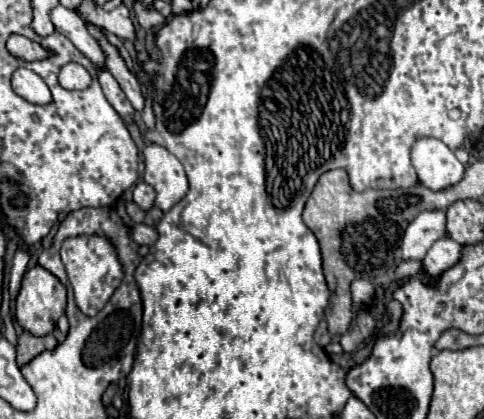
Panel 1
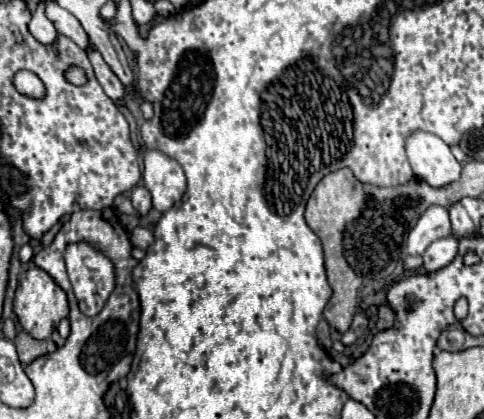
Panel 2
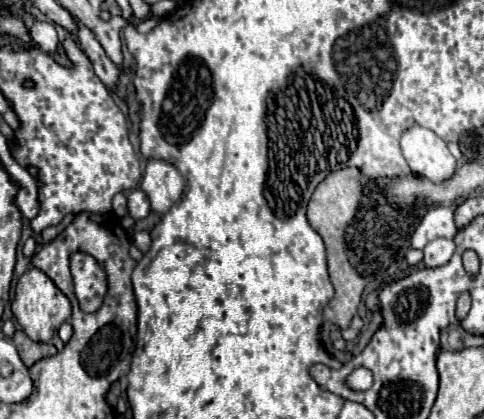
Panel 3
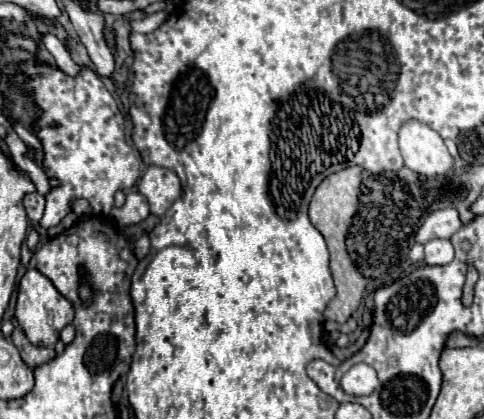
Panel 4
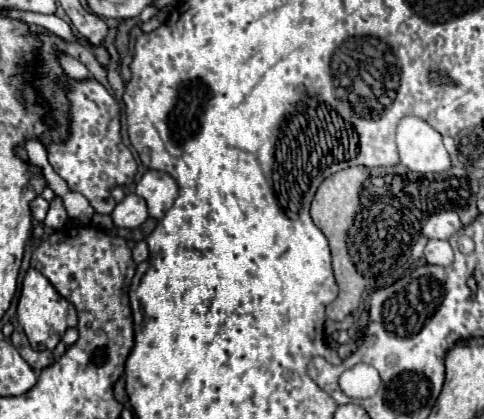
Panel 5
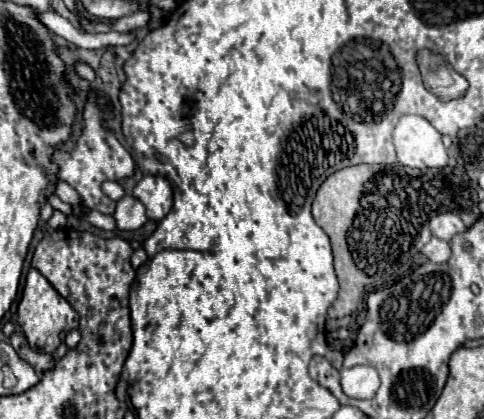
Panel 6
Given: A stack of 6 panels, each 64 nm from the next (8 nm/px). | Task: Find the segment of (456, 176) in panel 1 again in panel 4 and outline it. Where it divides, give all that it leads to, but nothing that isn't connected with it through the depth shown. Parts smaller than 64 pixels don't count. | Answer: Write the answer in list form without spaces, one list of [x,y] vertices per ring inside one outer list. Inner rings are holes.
[[[404,122],[398,132],[398,144],[406,168],[418,174],[440,176],[446,174],[454,164],[442,136],[424,122]]]

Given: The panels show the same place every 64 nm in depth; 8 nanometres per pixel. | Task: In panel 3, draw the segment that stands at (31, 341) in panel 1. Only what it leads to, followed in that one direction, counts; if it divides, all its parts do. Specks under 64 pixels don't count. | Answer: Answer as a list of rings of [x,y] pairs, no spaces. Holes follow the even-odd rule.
[[[16,330],[16,334],[14,334],[14,344],[16,344],[16,348],[18,348],[18,352],[20,352],[20,358],[22,358],[22,362],[30,368],[32,364],[36,364],[38,360],[42,360],[42,358],[48,358],[48,356],[54,356],[56,354],[56,348],[54,348],[54,344],[40,344],[40,342],[32,342],[22,330]]]

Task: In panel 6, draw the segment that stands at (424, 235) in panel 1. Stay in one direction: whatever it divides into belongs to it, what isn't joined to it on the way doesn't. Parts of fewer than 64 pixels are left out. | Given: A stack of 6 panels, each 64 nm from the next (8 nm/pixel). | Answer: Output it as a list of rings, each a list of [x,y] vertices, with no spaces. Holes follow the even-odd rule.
[[[444,212],[444,214],[440,214],[440,216],[434,216],[432,220],[430,220],[430,228],[432,228],[432,234],[436,236],[436,238],[442,238],[442,240],[452,240],[452,236],[456,236],[456,234],[462,234],[464,230],[468,230],[466,226],[464,226],[464,222],[456,216],[456,214],[452,214],[452,212]]]

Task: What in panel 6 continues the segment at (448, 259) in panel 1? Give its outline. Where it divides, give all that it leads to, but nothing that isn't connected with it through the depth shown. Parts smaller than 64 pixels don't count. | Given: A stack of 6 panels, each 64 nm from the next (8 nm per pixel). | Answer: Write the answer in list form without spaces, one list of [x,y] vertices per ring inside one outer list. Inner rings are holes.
[[[432,236],[428,244],[424,244],[422,248],[422,254],[430,260],[430,262],[436,262],[436,264],[442,264],[450,258],[450,244]]]

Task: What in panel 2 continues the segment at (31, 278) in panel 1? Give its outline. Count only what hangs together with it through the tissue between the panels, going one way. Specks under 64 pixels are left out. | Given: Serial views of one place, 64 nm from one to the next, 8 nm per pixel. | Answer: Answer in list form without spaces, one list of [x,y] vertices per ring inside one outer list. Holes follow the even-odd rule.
[[[30,268],[20,276],[16,296],[14,296],[14,314],[20,322],[20,326],[36,340],[46,340],[50,334],[58,328],[62,318],[68,318],[68,300],[64,290],[42,270],[42,268]]]

